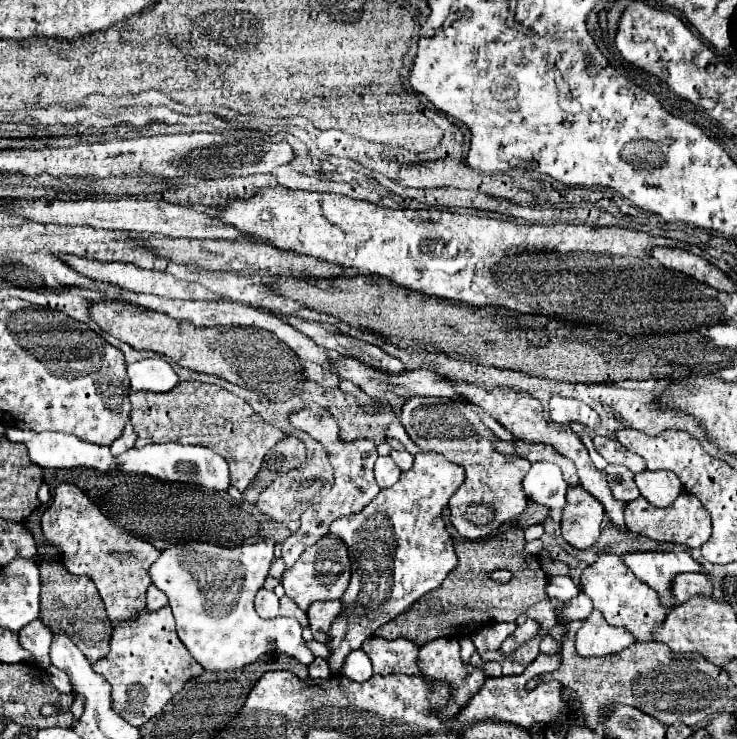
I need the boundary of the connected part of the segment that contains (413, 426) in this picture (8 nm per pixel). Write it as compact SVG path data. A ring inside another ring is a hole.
M410 396L404 400L400 410L400 422L408 436L422 452L444 454L450 462L460 464L466 470L466 480L450 498L450 522L460 536L468 540L478 540L488 536L500 524L516 518L528 504L526 494L520 488L522 476L528 472L530 462L516 454L502 454L490 446L492 432L482 424L478 412L454 398L440 396ZM470 504L490 504L494 506L494 520L488 524L474 524L466 520L466 508Z

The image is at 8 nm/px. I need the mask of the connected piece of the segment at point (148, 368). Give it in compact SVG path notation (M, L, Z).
M144 358L128 364L128 378L132 390L148 392L168 392L180 382L178 374L162 358Z

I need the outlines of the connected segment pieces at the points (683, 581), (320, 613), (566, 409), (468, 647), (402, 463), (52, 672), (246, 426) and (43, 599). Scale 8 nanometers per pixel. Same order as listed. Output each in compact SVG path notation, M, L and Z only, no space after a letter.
M684 572L684 574L674 576L670 592L676 602L686 602L694 594L710 594L712 582L710 582L708 574L704 574L704 572L700 572L700 574Z
M326 600L326 602L314 602L308 608L308 620L310 620L310 628L314 634L314 640L326 644L326 632L334 620L334 616L338 616L342 608L340 600Z
M554 396L550 400L550 418L558 424L566 424L566 422L582 422L586 426L600 424L598 414L588 404L574 398L562 398L562 396Z
M464 635L459 639L461 659L464 664L470 664L470 656L476 652L474 644L469 635Z
M392 450L392 454L390 454L392 458L394 458L394 462L406 472L412 464L414 464L414 456L412 454L408 454L406 450L402 450L402 452L398 452L398 450Z
M50 665L47 668L47 672L49 673L51 683L54 684L54 688L56 688L56 690L60 690L60 692L64 692L64 694L68 694L68 692L70 692L70 684L66 682L65 672L53 665Z
M208 384L206 402L186 406L152 406L150 398L146 398L144 406L134 406L130 412L130 422L134 426L134 432L138 434L136 448L142 448L152 442L178 442L178 444L192 444L192 446L206 446L218 454L222 454L229 464L230 480L243 493L250 482L256 478L266 452L276 446L284 432L266 424L248 402L240 400L232 392L218 388L214 384Z
M42 562L40 564L40 578L42 578L42 592L40 592L40 620L44 626L48 626L54 634L58 630L64 630L68 638L84 652L84 656L94 664L102 656L106 656L112 624L106 616L106 608L102 604L102 598L98 596L98 590L92 580L86 576L74 576L70 574L62 562Z

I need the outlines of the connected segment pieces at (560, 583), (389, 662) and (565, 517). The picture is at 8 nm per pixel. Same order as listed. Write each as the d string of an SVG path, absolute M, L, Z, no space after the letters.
M550 576L544 590L546 590L550 600L558 602L556 612L560 610L562 602L566 602L566 600L570 600L570 598L574 598L578 594L578 588L576 588L576 584L574 584L574 580L570 576Z
M370 636L362 650L372 660L374 674L418 674L418 646L410 640Z
M568 486L566 506L562 510L562 538L574 548L590 548L598 536L604 520L602 504L584 488Z

